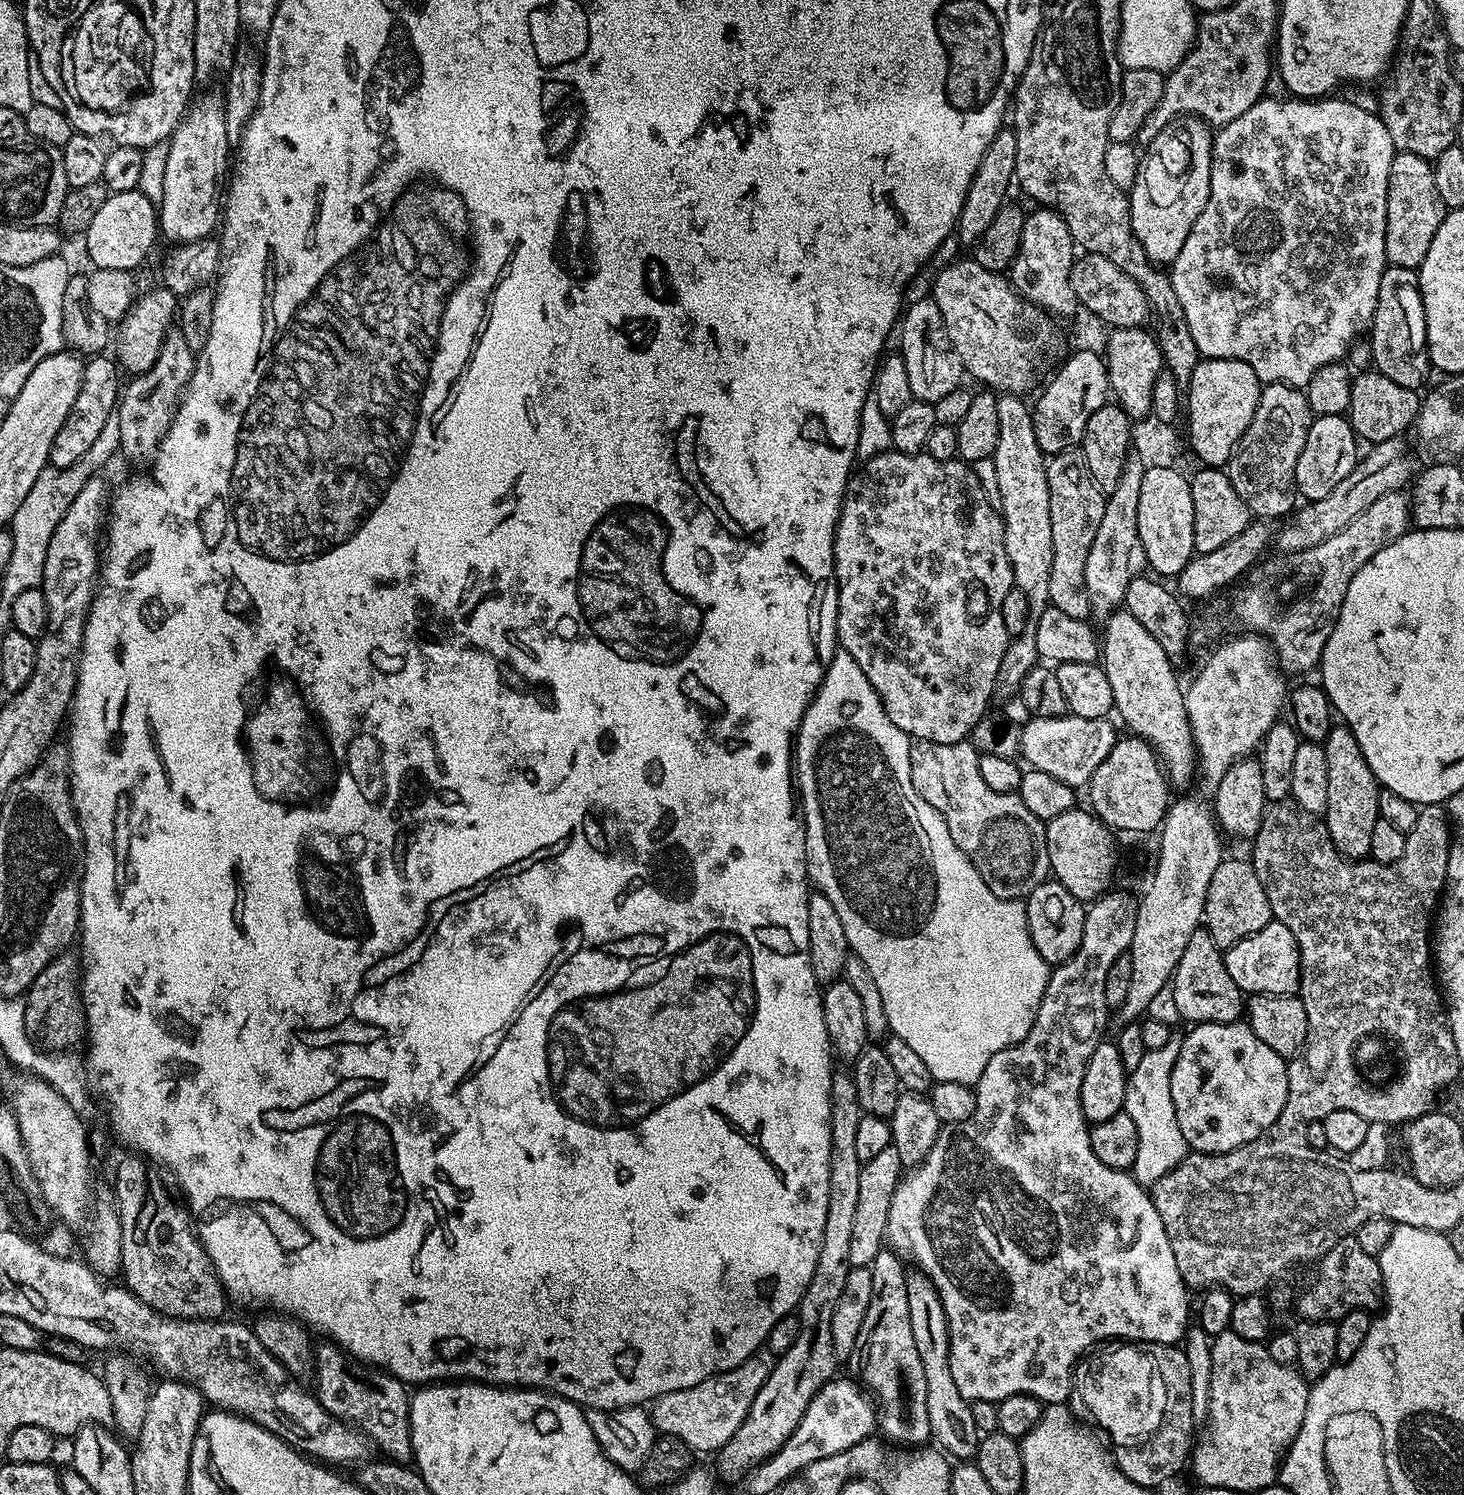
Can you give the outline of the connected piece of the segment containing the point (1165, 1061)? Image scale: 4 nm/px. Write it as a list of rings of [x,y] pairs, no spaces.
[[[1172,1034],[1166,1046],[1148,1050],[1141,1064],[1128,1073],[1128,1089],[1123,1112],[1130,1114],[1130,1118],[1134,1118],[1134,1126],[1138,1126],[1138,1158],[1134,1158],[1130,1172],[1139,1184],[1145,1186],[1155,1184],[1158,1178],[1162,1178],[1170,1169],[1178,1166],[1178,1162],[1182,1162],[1190,1151],[1186,1138],[1182,1138],[1182,1130],[1178,1126],[1178,1114],[1174,1114],[1174,1098],[1170,1098],[1170,1074],[1174,1070],[1174,1062],[1178,1062],[1180,1042],[1181,1037]]]

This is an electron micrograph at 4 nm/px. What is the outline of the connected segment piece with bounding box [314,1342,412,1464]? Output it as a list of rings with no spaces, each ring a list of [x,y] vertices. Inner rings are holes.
[[[320,1342],[315,1345],[315,1369],[316,1378],[315,1395],[320,1397],[322,1406],[330,1410],[336,1418],[363,1432],[373,1445],[381,1448],[383,1455],[389,1460],[395,1460],[398,1464],[408,1464],[412,1460],[412,1439],[410,1438],[410,1414],[408,1413],[409,1389],[403,1380],[392,1376],[386,1370],[381,1370],[373,1365],[366,1364],[356,1359],[350,1353],[331,1342]]]

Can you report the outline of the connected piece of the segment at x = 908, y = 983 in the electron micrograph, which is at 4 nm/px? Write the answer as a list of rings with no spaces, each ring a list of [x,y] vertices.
[[[836,650],[831,660],[827,661],[824,677],[818,686],[815,696],[808,704],[800,723],[800,730],[794,737],[794,776],[798,781],[798,800],[804,813],[804,829],[806,830],[806,858],[808,859],[808,879],[815,891],[826,894],[830,902],[834,902],[834,910],[838,910],[838,918],[842,918],[842,927],[846,929],[846,942],[851,955],[866,962],[866,970],[874,978],[882,1003],[885,1006],[886,1018],[891,1035],[902,1038],[918,1054],[926,1064],[926,1069],[933,1081],[962,1082],[975,1085],[982,1070],[986,1070],[986,1062],[994,1058],[1002,1050],[1022,1042],[1026,1034],[1030,1034],[1030,1026],[1034,1026],[1034,1018],[1038,1014],[1038,1006],[1044,997],[1048,985],[1050,966],[1034,950],[1034,942],[1030,938],[1030,930],[1026,922],[1024,900],[1003,900],[982,882],[982,874],[958,850],[954,838],[950,838],[950,830],[946,830],[946,822],[926,798],[914,790],[914,782],[910,778],[910,750],[913,741],[884,713],[880,695],[870,686],[866,674],[862,674],[862,666],[854,662],[849,652]]]

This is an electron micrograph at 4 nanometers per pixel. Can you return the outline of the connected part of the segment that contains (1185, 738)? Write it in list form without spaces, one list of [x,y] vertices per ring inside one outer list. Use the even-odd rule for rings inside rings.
[[[1126,610],[1109,616],[1102,624],[1102,667],[1114,694],[1115,715],[1124,719],[1129,733],[1141,736],[1160,757],[1169,785],[1184,788],[1197,775],[1196,747],[1184,701],[1185,689],[1176,681],[1174,661],[1158,646],[1154,634]]]

